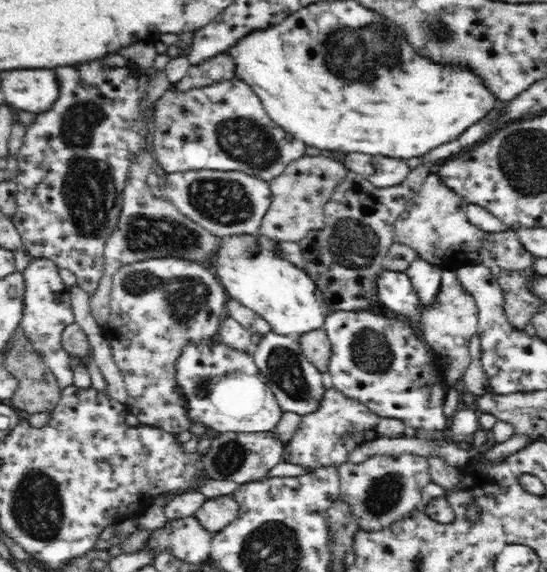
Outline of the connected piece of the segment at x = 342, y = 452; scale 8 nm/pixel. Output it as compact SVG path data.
M330 388L322 400L318 412L312 412L302 417L300 429L297 430L294 441L288 451L284 451L281 459L293 464L312 466L313 469L322 466L341 466L347 462L348 454L380 437L400 437L403 435L405 425L400 420L382 418L375 415L367 406L342 395Z

